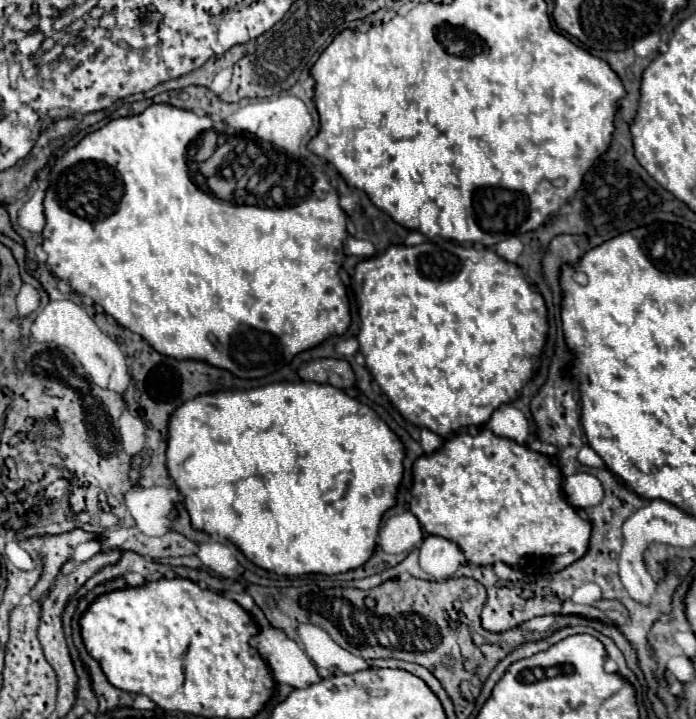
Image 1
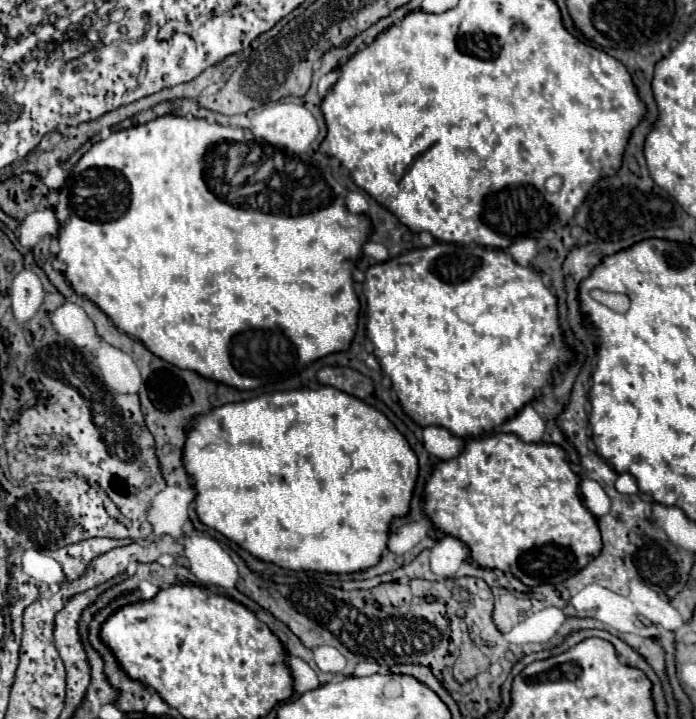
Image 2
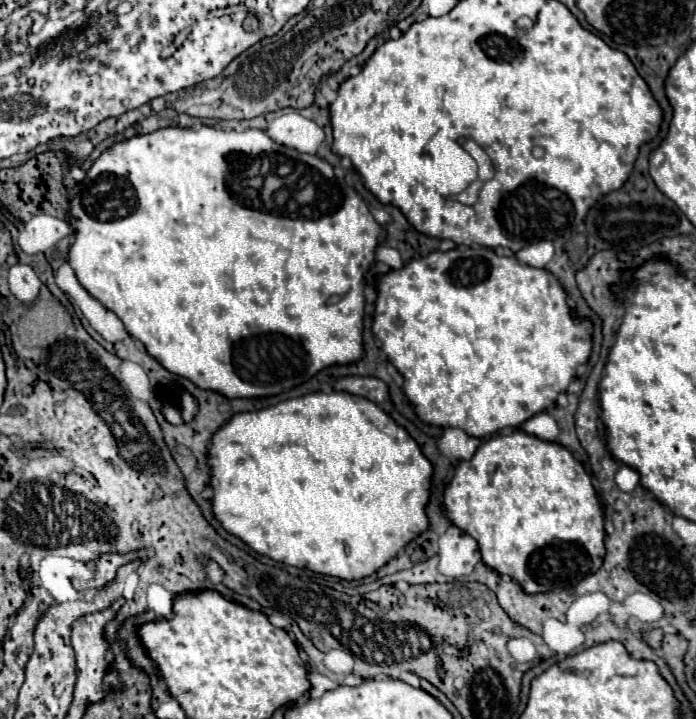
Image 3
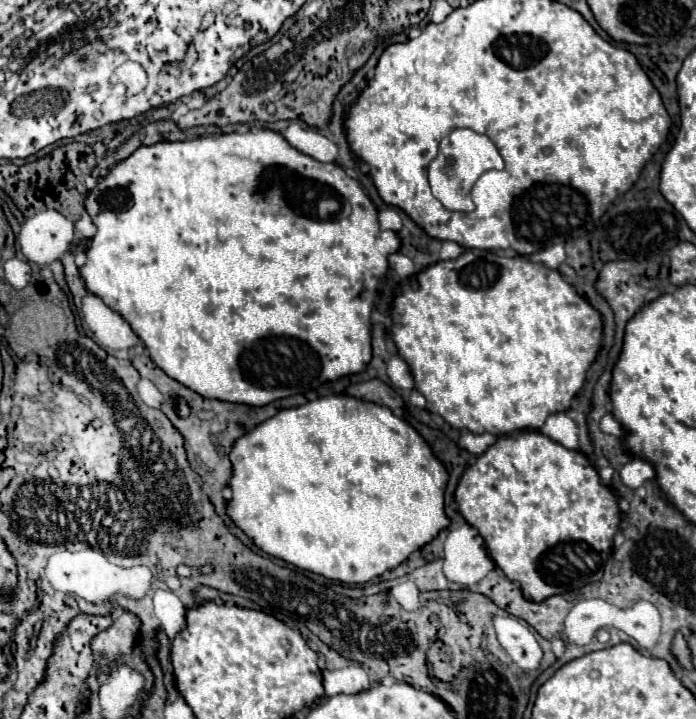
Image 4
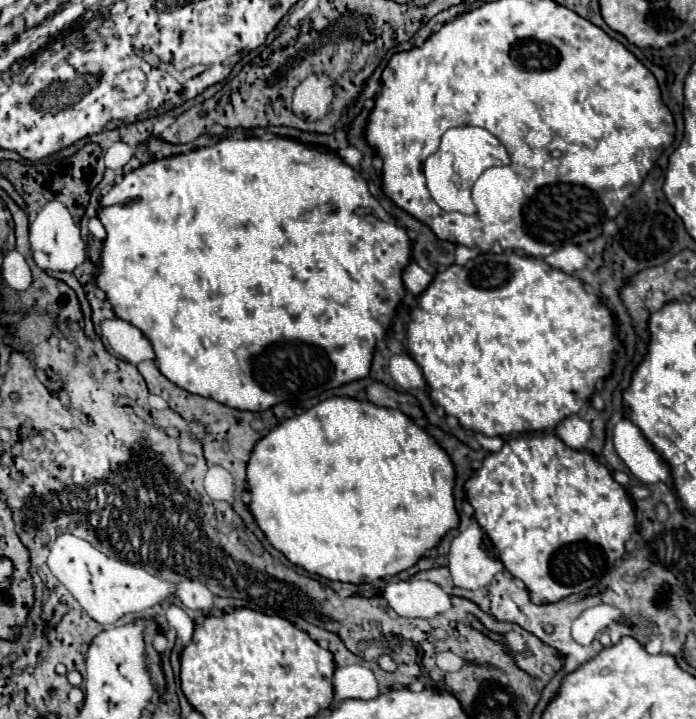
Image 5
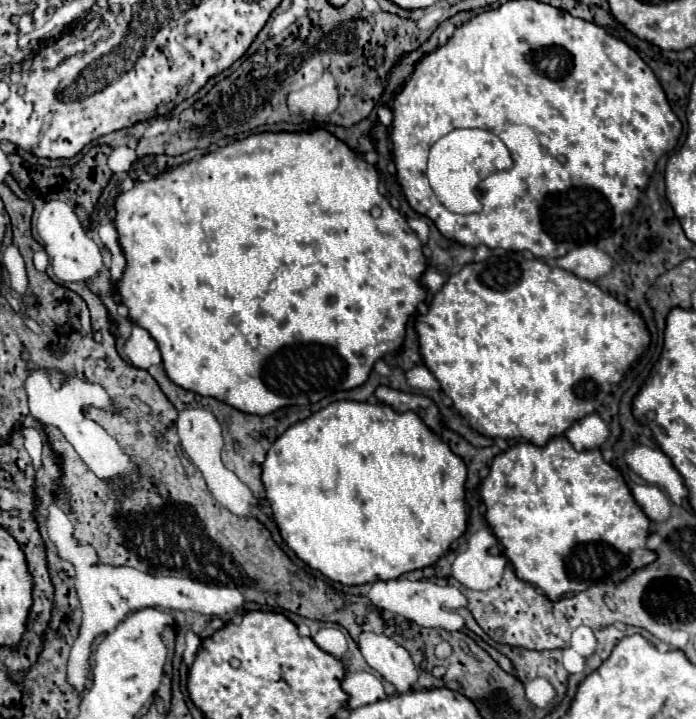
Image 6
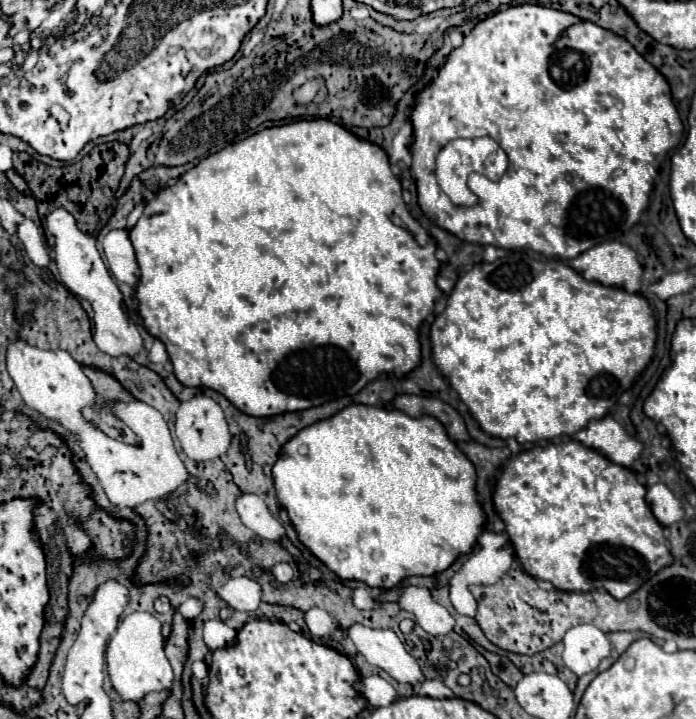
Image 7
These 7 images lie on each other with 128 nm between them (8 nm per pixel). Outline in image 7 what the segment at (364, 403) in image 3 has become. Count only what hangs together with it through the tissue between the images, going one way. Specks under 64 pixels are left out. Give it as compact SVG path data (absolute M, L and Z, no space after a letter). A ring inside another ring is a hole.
M352 404L338 410L334 416L326 420L318 420L306 428L302 428L294 438L290 438L282 448L280 456L272 468L276 496L280 506L288 512L290 522L298 534L298 540L320 560L324 562L338 578L342 580L360 580L372 588L394 588L408 576L432 576L446 570L460 554L472 550L478 532L484 528L484 512L476 502L476 470L472 462L458 450L458 446L448 438L444 426L432 416L412 418L400 410L386 410L376 406Z

